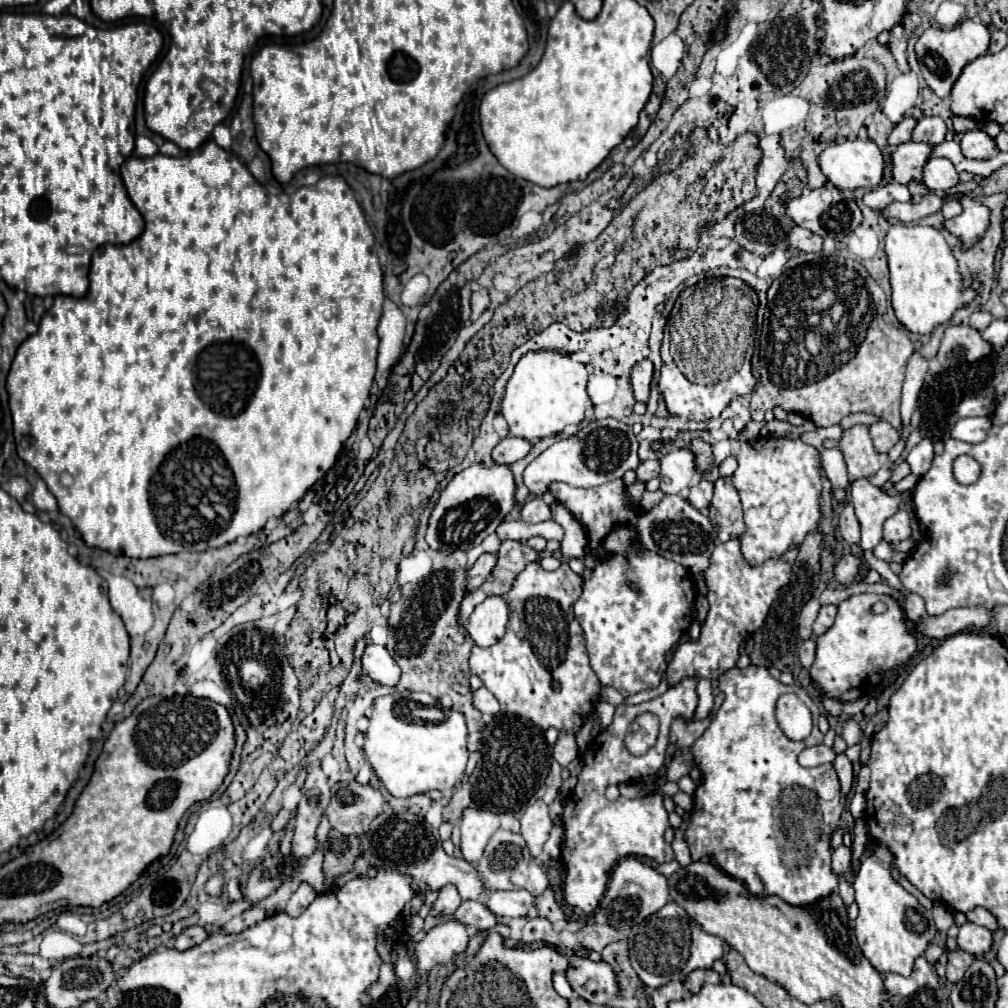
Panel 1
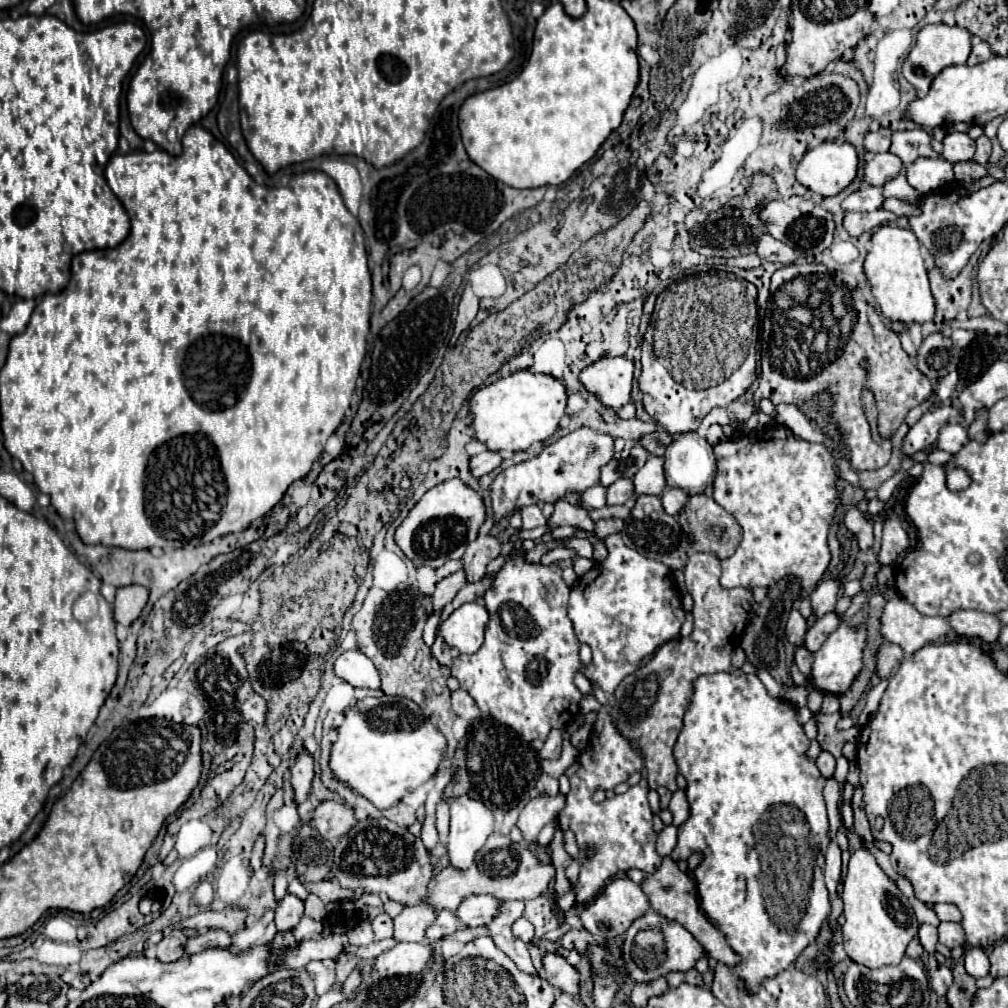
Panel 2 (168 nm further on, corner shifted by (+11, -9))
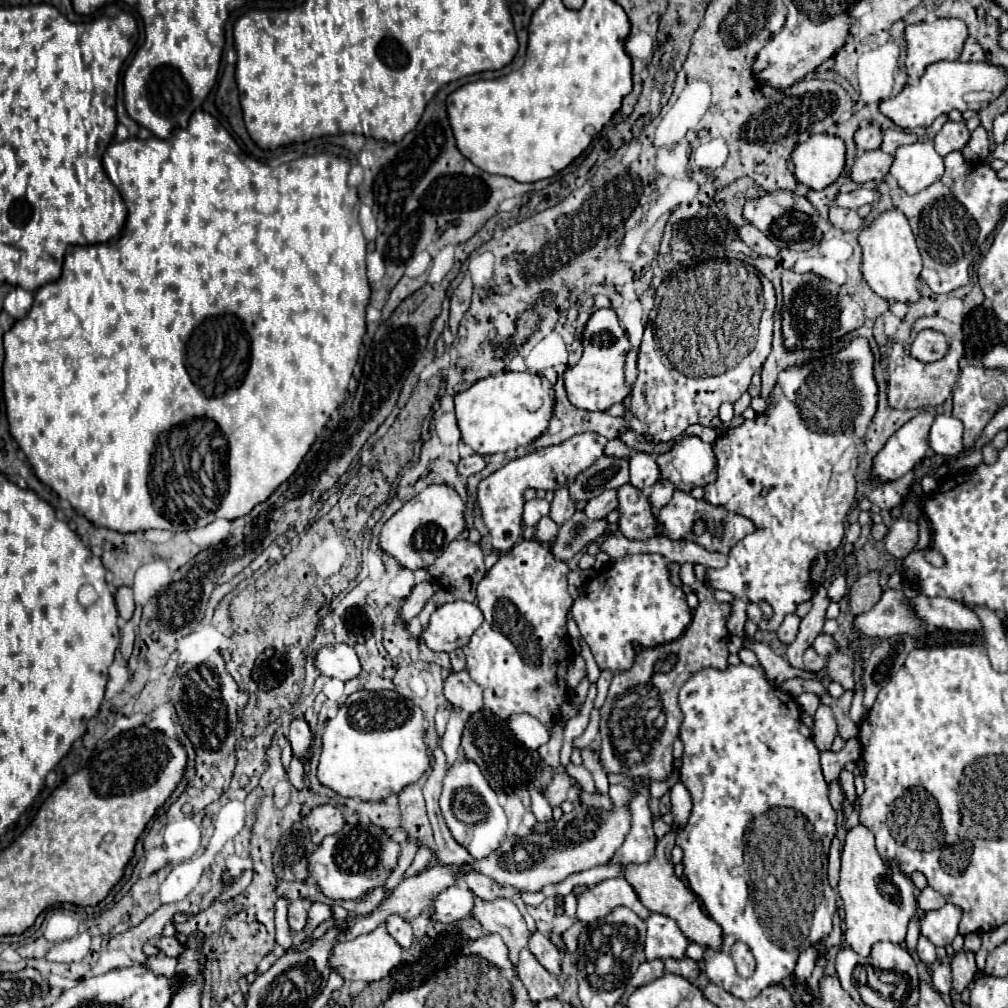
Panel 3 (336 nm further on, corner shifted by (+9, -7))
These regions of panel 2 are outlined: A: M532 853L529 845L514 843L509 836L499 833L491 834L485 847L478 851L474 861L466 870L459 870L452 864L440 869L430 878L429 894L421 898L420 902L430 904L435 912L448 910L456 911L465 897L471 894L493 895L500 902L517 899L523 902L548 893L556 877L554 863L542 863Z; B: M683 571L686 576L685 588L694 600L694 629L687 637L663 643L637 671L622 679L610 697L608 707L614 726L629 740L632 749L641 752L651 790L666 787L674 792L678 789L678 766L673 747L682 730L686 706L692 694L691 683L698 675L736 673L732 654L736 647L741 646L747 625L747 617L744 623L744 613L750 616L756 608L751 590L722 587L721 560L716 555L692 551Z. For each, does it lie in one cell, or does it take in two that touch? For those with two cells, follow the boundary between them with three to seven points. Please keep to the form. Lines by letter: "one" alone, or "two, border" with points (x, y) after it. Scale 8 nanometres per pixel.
A: one
B: one

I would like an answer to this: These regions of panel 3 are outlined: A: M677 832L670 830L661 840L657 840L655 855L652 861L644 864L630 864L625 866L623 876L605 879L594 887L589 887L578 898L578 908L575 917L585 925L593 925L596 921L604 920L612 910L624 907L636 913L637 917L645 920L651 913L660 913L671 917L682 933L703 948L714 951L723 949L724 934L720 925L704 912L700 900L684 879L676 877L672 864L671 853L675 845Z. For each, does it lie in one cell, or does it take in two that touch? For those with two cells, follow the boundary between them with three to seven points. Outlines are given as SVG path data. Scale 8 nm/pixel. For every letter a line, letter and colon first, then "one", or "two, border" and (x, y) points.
A: two, border (623, 875), (639, 900), (651, 912)

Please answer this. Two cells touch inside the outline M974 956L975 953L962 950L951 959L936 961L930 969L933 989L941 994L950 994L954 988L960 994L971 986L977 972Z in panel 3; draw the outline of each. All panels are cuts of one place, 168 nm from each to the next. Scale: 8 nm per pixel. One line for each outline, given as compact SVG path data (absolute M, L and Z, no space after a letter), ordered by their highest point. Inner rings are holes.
M959 951L950 959L952 975L953 975L953 988L960 994L971 983L975 981L977 972L977 965L975 963L975 953Z
M944 959L936 961L932 965L931 969L931 980L933 983L933 989L936 989L938 993L951 993L953 989L953 975L950 959Z

